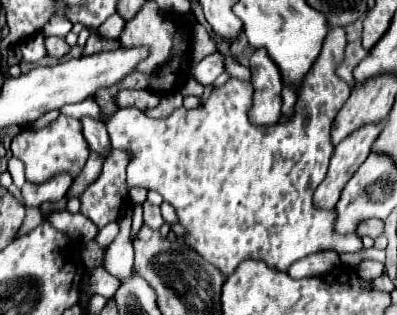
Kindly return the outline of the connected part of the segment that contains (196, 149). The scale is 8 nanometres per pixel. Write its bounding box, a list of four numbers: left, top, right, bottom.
[60,28,362,276]

